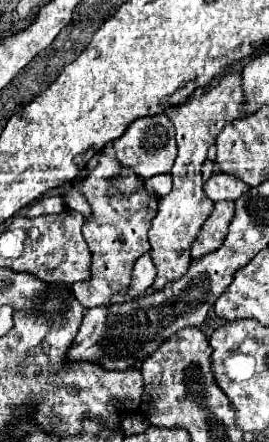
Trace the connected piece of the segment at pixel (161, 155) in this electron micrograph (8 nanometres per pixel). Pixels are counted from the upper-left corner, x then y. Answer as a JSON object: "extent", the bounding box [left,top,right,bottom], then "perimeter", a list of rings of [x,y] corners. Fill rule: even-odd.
{"extent":[114,113,176,179],"perimeter":[[[160,113],[154,117],[142,117],[136,119],[126,133],[114,141],[116,157],[124,167],[130,167],[140,179],[150,179],[160,173],[168,173],[176,159],[176,139],[174,139],[174,125],[172,121]]]}

